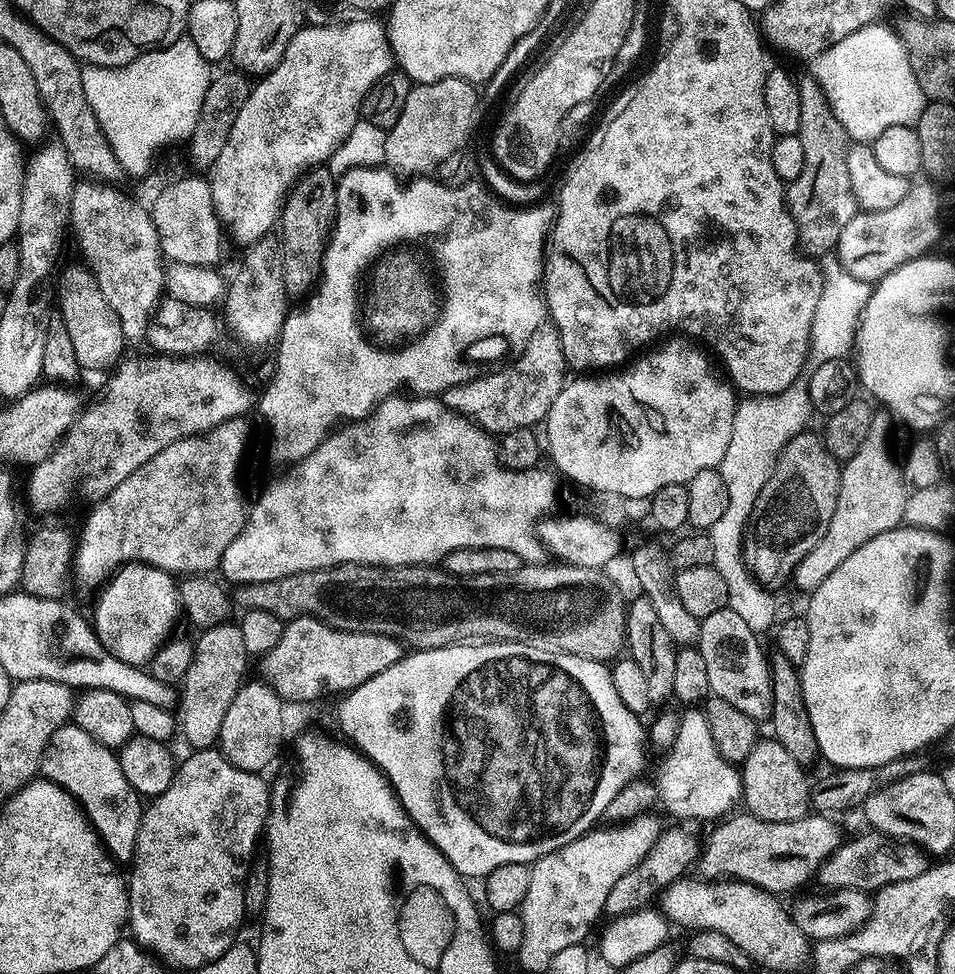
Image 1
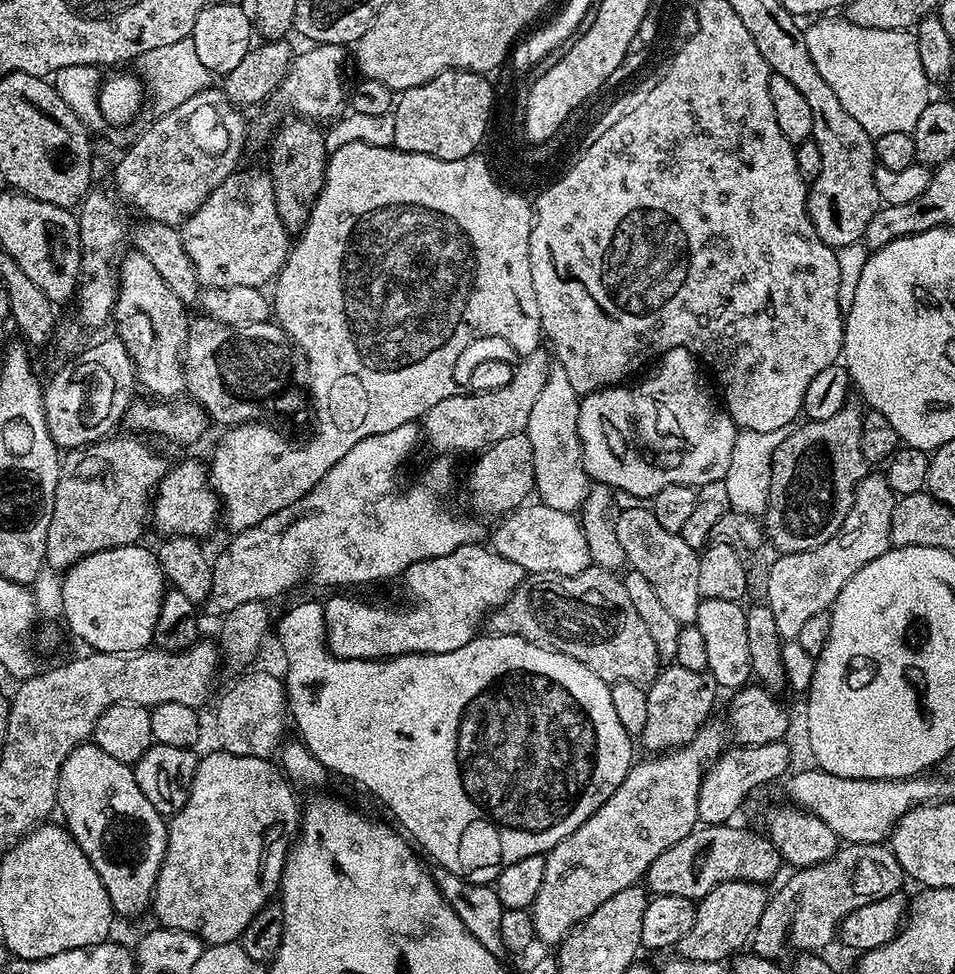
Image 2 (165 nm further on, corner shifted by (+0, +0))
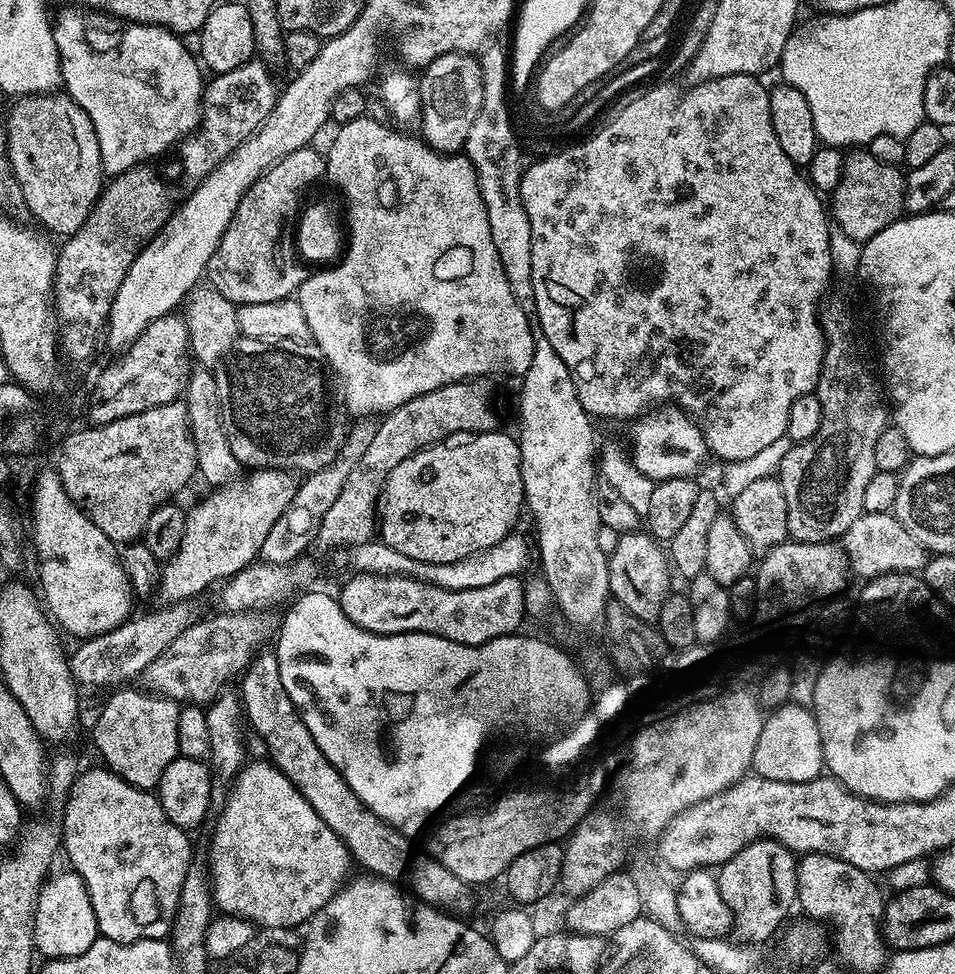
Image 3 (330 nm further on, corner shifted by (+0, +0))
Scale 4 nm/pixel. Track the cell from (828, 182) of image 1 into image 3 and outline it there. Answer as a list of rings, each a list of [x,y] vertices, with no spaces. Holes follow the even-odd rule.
[[[852,150],[845,155],[842,182],[830,194],[830,216],[835,227],[841,228],[850,238],[863,242],[874,238],[878,230],[886,230],[895,220],[901,219],[904,212],[904,177],[905,173],[895,164],[878,162],[867,150]]]

